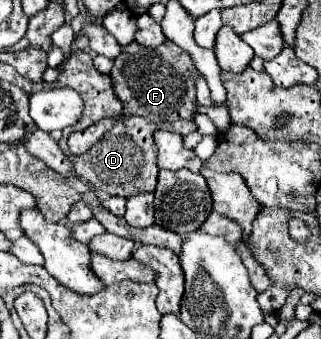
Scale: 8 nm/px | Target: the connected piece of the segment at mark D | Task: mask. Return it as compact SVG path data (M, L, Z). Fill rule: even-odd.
M130 116L120 120L112 130L108 130L92 148L82 156L74 156L76 174L86 178L94 188L108 192L110 196L124 196L136 194L136 190L152 192L158 180L158 166L156 166L156 146L154 146L154 130L158 126L148 122L142 116Z

